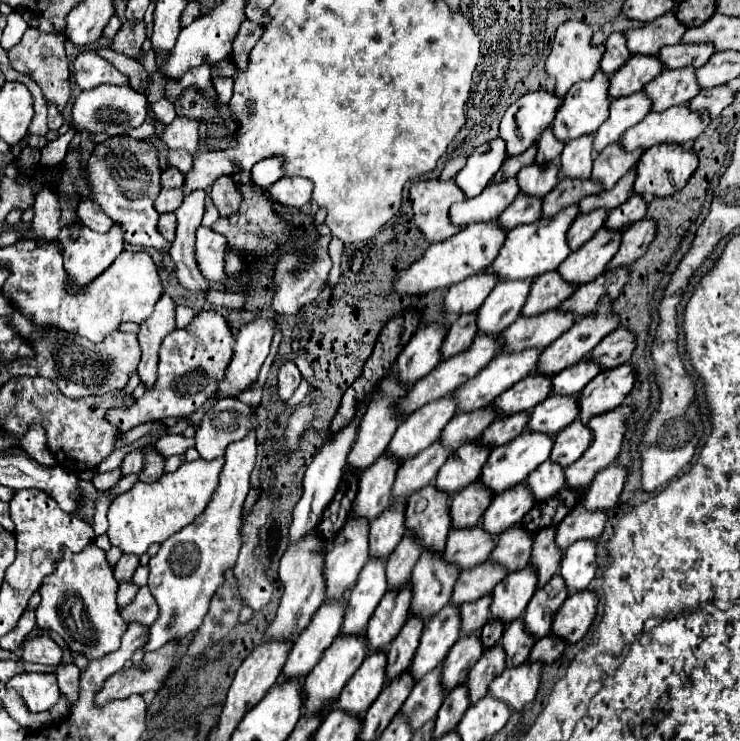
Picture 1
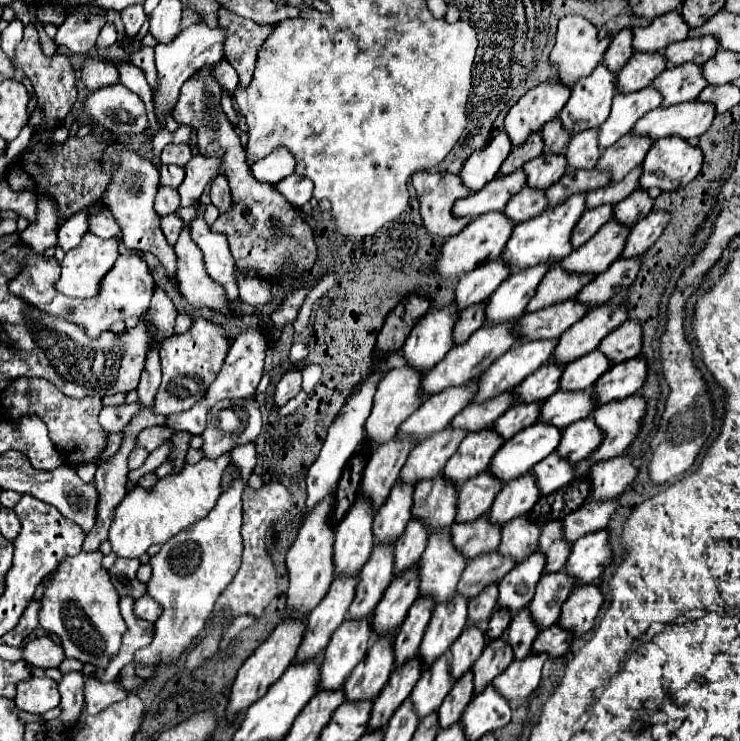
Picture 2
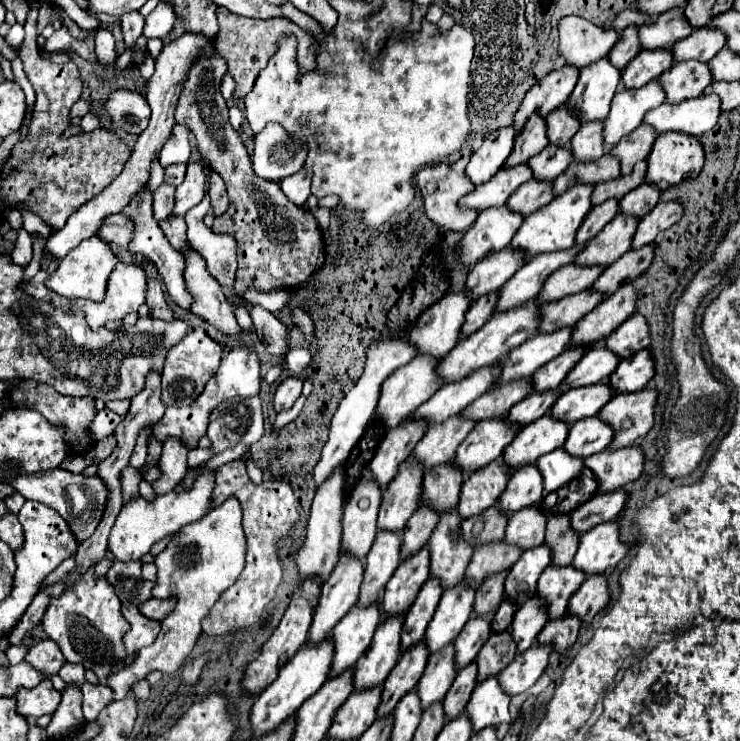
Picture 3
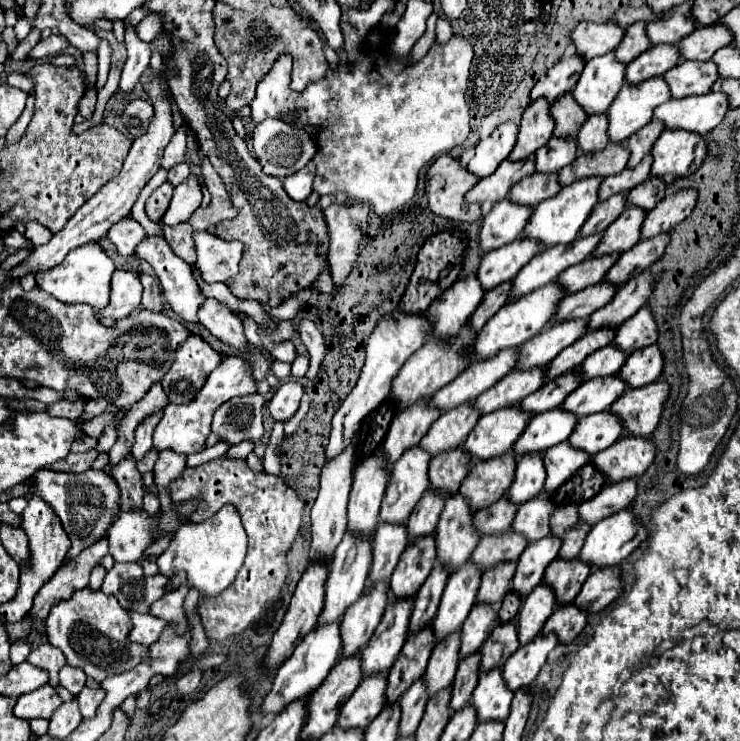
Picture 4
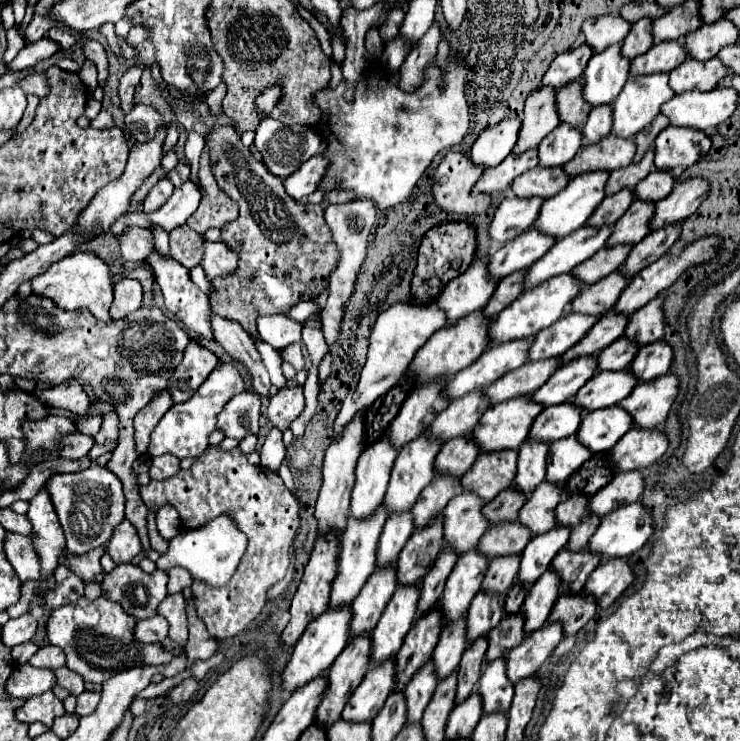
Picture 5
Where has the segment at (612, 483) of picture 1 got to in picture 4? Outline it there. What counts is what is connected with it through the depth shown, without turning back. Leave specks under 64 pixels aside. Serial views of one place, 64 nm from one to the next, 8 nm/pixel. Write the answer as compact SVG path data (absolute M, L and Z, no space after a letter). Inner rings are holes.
M622 436L610 448L592 456L592 462L608 474L608 482L638 478L654 462L656 444L648 436Z

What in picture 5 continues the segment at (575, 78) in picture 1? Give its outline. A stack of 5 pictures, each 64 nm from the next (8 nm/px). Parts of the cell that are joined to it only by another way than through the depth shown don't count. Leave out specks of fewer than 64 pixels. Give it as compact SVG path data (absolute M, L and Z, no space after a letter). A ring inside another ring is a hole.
M604 14L600 18L586 20L582 32L586 36L586 42L594 48L594 52L600 52L610 44L622 42L630 32L630 28L632 26L618 14Z

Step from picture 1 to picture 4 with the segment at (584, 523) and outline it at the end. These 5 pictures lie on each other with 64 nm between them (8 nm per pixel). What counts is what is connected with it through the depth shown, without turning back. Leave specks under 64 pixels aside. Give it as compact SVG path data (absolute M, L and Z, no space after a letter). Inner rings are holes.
M624 478L620 482L612 482L596 494L596 498L590 498L588 502L580 504L580 518L582 522L596 524L608 516L612 516L618 510L628 508L638 494L636 478Z

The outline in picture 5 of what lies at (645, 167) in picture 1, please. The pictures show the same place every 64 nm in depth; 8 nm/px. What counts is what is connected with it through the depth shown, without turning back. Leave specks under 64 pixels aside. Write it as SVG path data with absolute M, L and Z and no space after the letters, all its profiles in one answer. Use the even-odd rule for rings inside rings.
M668 126L656 138L656 168L672 170L676 166L694 166L708 150L710 138L694 128Z

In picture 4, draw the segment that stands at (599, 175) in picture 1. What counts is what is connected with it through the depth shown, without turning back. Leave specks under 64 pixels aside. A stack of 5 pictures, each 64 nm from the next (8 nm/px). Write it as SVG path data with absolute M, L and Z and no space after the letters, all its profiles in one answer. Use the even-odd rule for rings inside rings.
M652 120L648 126L640 128L636 134L632 134L628 138L628 148L632 150L632 156L630 156L630 162L628 162L628 168L636 166L646 152L652 150L656 138L660 136L660 132L664 130L664 122L662 120Z

